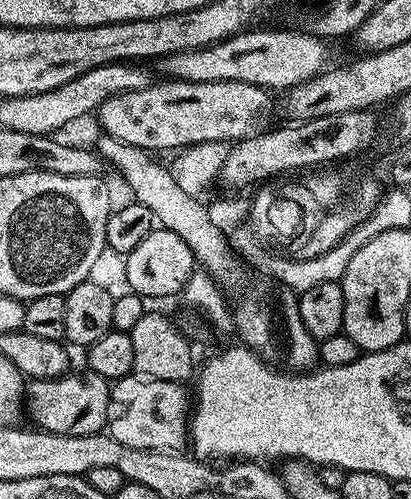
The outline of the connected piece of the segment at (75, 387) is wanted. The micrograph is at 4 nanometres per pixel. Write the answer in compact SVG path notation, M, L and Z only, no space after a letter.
M82 370L79 376L70 375L53 376L47 380L31 379L25 385L24 408L26 406L31 418L34 419L33 427L65 436L87 436L93 432L103 431L111 415L111 385L104 377L97 376L89 370Z

